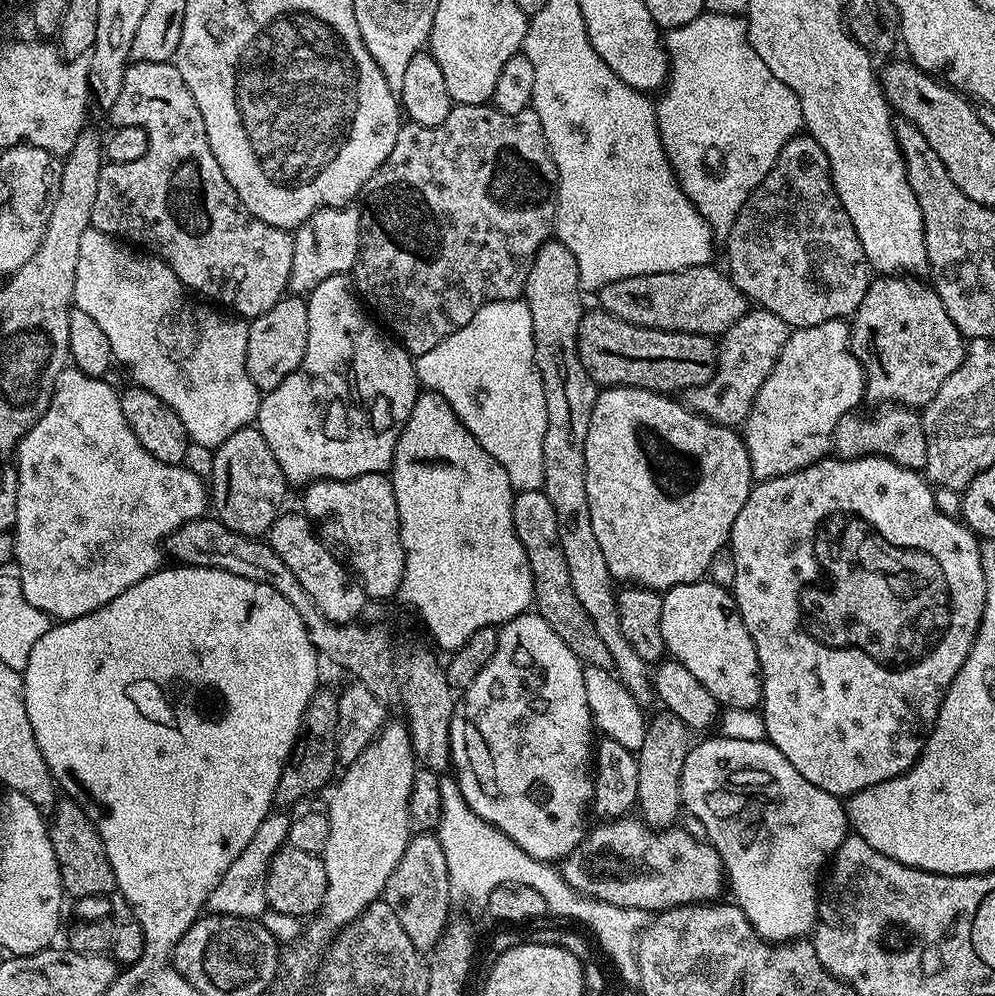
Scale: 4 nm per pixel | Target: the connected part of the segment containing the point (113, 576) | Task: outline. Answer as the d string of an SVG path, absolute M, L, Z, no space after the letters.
M65 370L56 379L56 389L46 414L42 414L42 418L38 418L36 425L20 439L20 444L14 453L15 460L18 510L14 529L16 538L14 564L15 567L20 567L18 579L22 586L22 594L26 594L26 602L30 602L30 606L42 610L56 622L82 618L86 614L97 612L102 606L114 602L114 598L118 598L122 590L130 590L130 586L142 582L142 578L146 578L152 572L157 572L166 560L165 544L168 536L174 534L178 526L191 520L201 519L205 515L204 507L207 509L210 504L210 492L201 477L192 473L184 464L158 462L158 458L154 458L154 454L150 454L150 450L146 450L142 442L134 438L134 430L130 430L126 422L126 414L122 414L120 392L113 385L108 384L101 377L87 376L75 370Z

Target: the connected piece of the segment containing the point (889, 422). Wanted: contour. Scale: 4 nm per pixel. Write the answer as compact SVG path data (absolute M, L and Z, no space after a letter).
M885 404L871 409L872 416L859 416L859 411L847 412L838 418L832 435L832 452L841 460L857 460L863 456L885 456L903 468L923 470L926 466L926 434L919 411L903 404Z

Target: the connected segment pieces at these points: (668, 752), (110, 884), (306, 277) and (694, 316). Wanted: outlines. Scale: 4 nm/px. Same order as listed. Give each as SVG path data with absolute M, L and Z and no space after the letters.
M667 710L660 711L647 723L643 742L637 749L638 794L637 807L641 819L649 827L662 830L671 827L682 812L681 774L686 754L692 745L690 730L678 717Z
M71 798L57 799L56 807L50 812L48 833L54 846L54 858L58 862L64 890L69 897L111 897L117 891L114 866L110 866L110 858L106 858L106 846L102 846L96 821L85 814L81 804Z
M355 203L341 204L338 208L319 208L306 222L295 229L294 262L290 262L290 278L288 292L292 294L307 294L318 286L318 282L326 282L326 278L343 276L351 273L356 266L358 250L360 249L360 209Z
M706 263L681 272L642 274L610 282L598 293L599 307L634 326L719 338L749 311L750 301L738 290L731 276L712 267L711 263Z

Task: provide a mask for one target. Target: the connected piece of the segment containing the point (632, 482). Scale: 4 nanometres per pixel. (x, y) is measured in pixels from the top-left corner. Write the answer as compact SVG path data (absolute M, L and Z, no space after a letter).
M604 388L597 395L594 414L590 414L590 430L586 430L586 498L590 502L590 522L594 526L594 535L598 538L598 546L602 546L602 554L606 557L606 566L610 566L613 581L628 586L655 588L663 594L674 586L705 579L714 554L718 554L718 550L729 543L734 518L738 518L738 510L746 506L746 498L753 487L750 454L744 445L743 435L735 427L716 424L692 411L679 399L645 388Z

